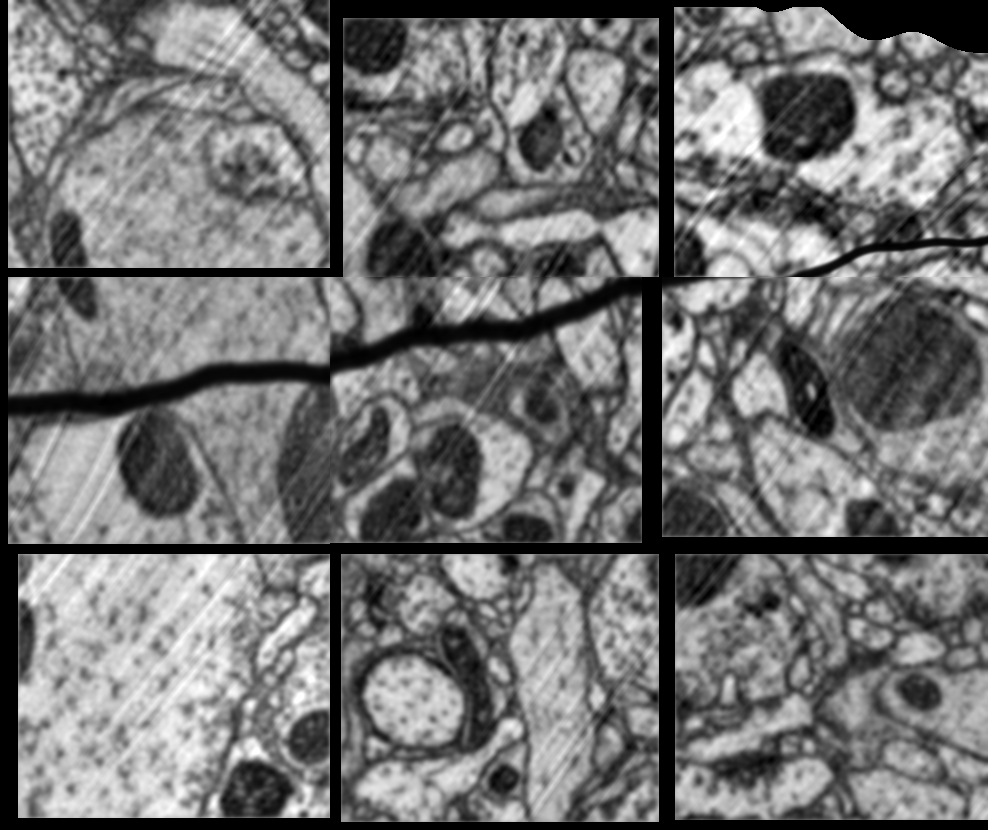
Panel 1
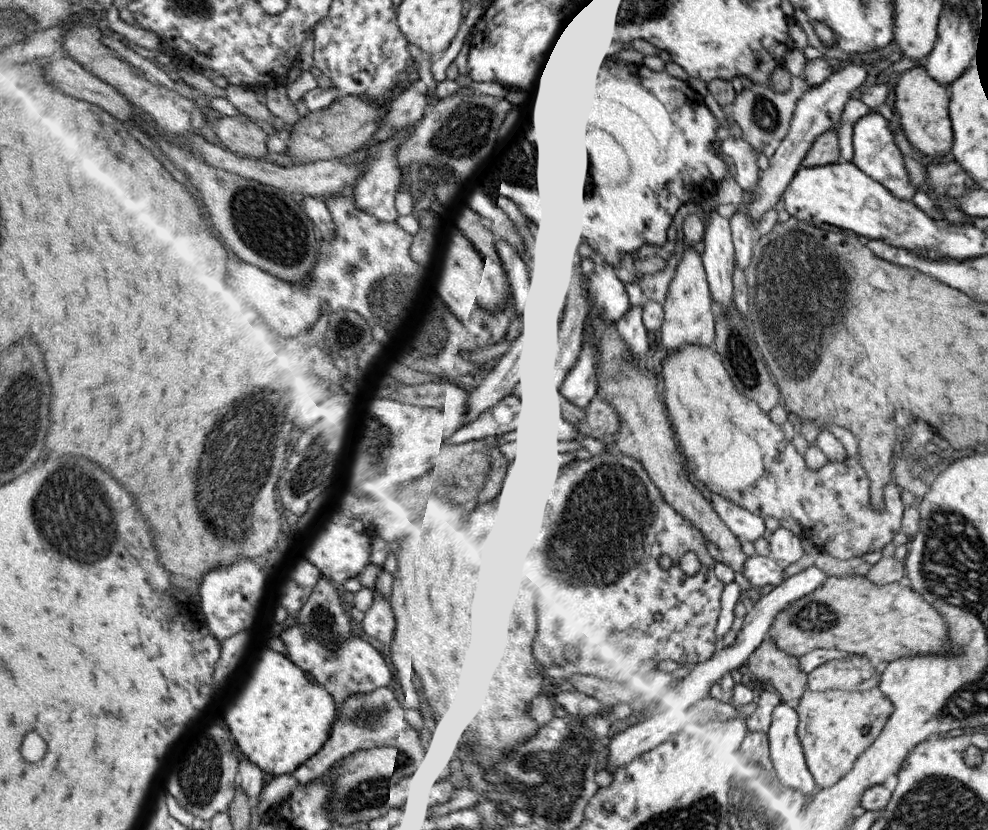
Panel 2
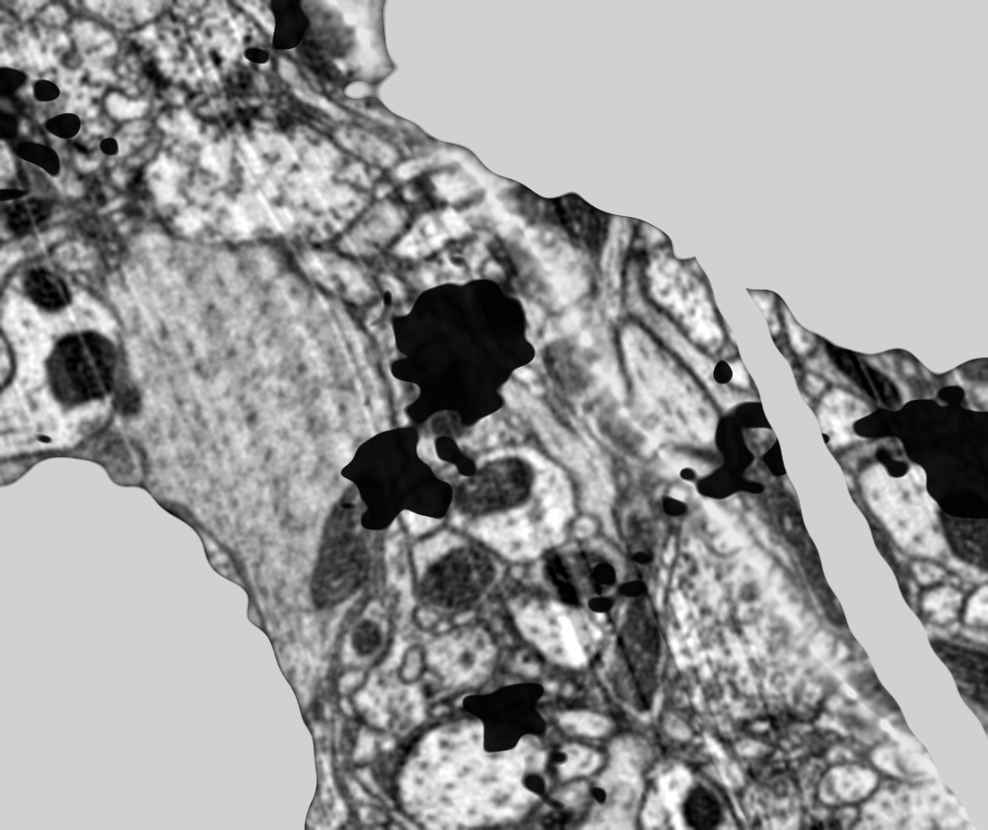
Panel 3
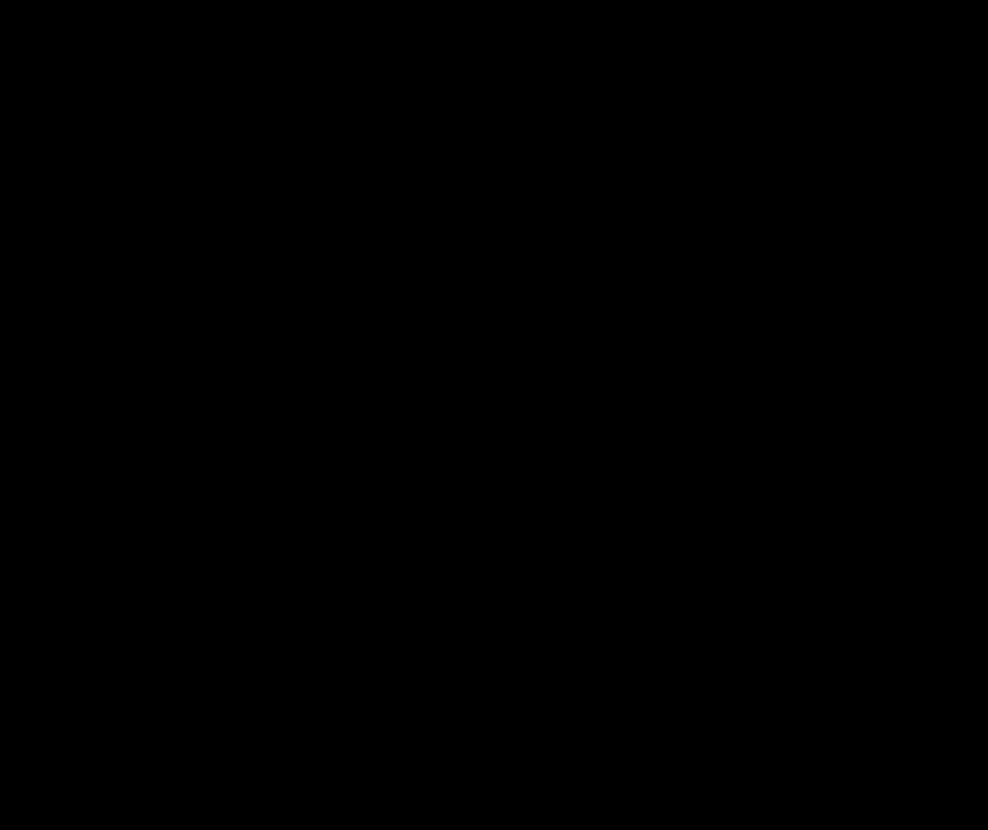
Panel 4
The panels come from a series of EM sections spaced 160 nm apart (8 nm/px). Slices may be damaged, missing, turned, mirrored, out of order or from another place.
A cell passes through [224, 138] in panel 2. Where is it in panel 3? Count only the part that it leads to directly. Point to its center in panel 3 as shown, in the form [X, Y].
[372, 150]

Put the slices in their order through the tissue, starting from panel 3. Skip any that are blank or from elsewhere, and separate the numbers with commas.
3, 1, 2

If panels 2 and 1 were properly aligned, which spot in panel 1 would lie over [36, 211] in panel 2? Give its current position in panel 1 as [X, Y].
[135, 216]

